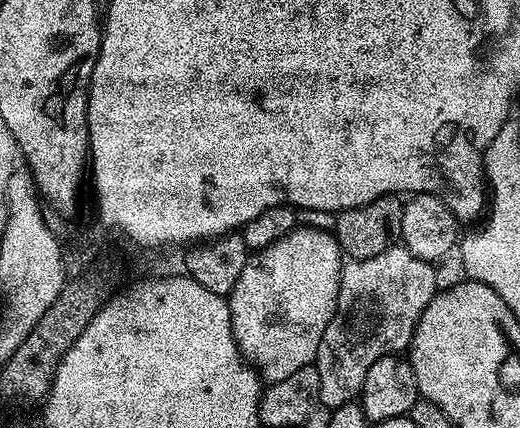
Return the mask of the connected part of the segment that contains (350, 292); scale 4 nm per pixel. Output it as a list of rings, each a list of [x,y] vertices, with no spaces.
[[[402,246],[385,250],[385,254],[377,254],[377,258],[348,259],[344,263],[336,312],[321,338],[319,355],[313,363],[321,374],[321,402],[325,402],[327,408],[340,408],[352,403],[362,392],[365,374],[369,374],[369,366],[373,366],[377,358],[403,354],[410,349],[415,328],[436,291],[436,269]]]

